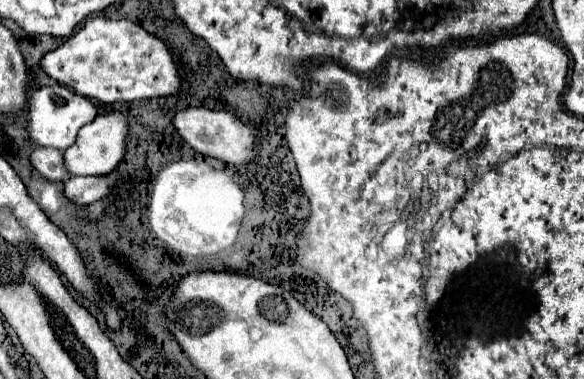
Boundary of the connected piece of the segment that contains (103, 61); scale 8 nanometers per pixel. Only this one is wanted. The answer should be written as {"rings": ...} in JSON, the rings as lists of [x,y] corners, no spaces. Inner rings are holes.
{"rings":[[[86,18],[76,34],[42,56],[40,68],[56,82],[102,104],[170,96],[180,88],[176,64],[164,42],[130,20]]]}

